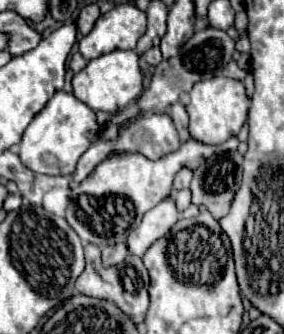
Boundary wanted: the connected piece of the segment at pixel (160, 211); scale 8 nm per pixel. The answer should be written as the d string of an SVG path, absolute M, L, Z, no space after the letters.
M168 198L162 204L158 204L156 208L152 208L144 218L142 224L128 234L126 246L128 252L134 256L142 256L158 238L166 236L166 232L178 222L178 212L174 206L174 200Z

